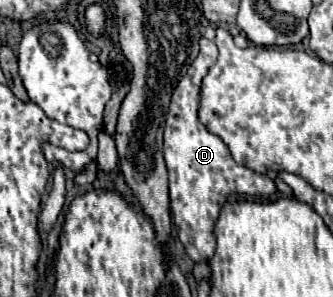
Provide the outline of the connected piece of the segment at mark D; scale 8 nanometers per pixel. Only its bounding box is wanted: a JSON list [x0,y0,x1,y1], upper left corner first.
[163,40,275,262]

